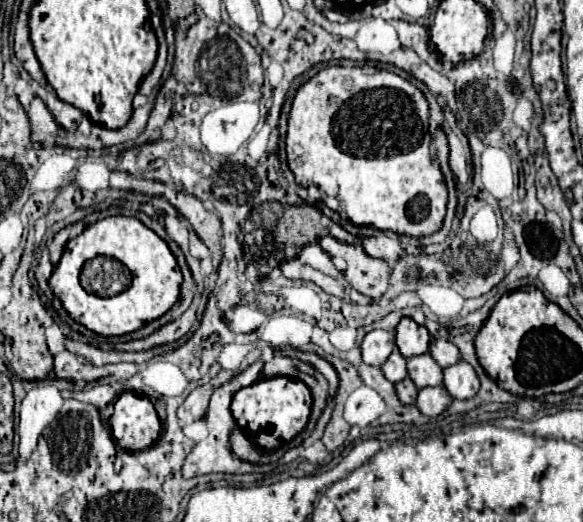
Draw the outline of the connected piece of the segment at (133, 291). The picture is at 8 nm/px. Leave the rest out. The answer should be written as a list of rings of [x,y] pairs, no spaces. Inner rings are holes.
[[[121,215],[101,219],[89,225],[79,237],[71,239],[65,245],[61,261],[55,265],[53,275],[49,279],[53,295],[61,299],[67,311],[71,311],[71,317],[77,323],[85,325],[89,331],[99,333],[103,337],[137,331],[143,325],[165,315],[179,297],[179,285],[181,285],[181,271],[167,243],[135,217],[121,217]],[[99,255],[109,255],[125,263],[125,267],[131,271],[131,287],[127,287],[127,291],[121,291],[113,297],[99,297],[87,293],[81,287],[79,271],[83,263]]]

